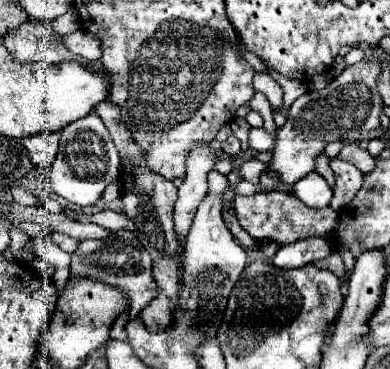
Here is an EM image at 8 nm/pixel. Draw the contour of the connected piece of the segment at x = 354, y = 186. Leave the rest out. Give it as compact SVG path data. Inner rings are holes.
M331 159L331 169L335 173L335 197L331 201L331 207L335 211L341 211L345 205L349 205L349 201L355 197L355 193L361 189L363 183L363 173L347 163L347 161L339 161L339 159Z

